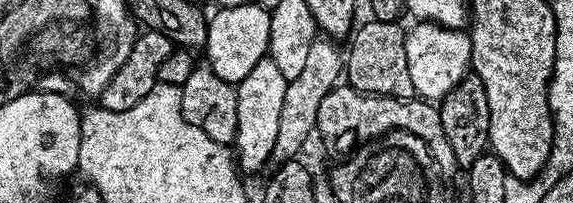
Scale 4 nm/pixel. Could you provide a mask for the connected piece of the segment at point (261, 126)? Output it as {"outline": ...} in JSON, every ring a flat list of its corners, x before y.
{"outline":[[265,61,254,65,250,73,235,88,238,97,238,129,233,139,234,153,239,168,247,173,258,170,266,161,271,160,288,82,282,77,276,65]]}

